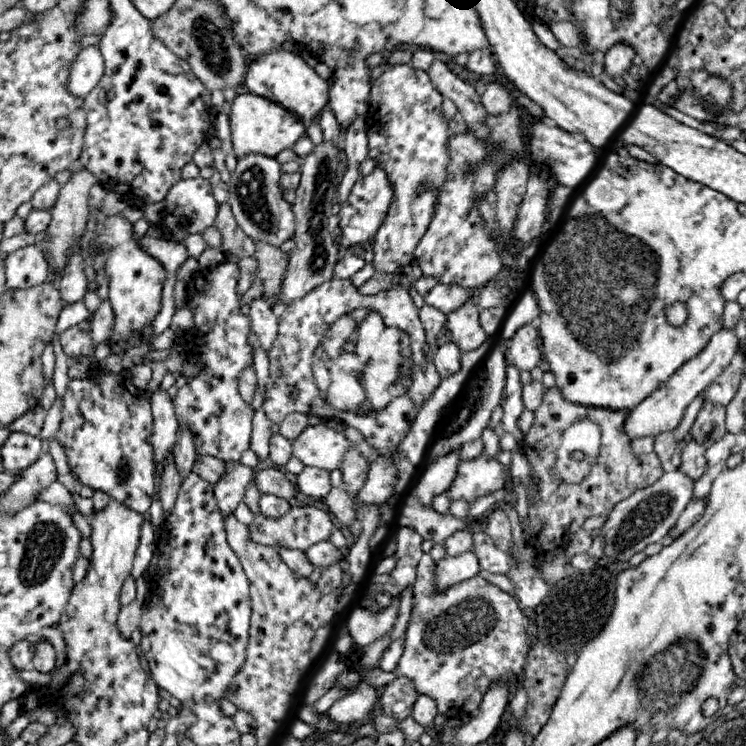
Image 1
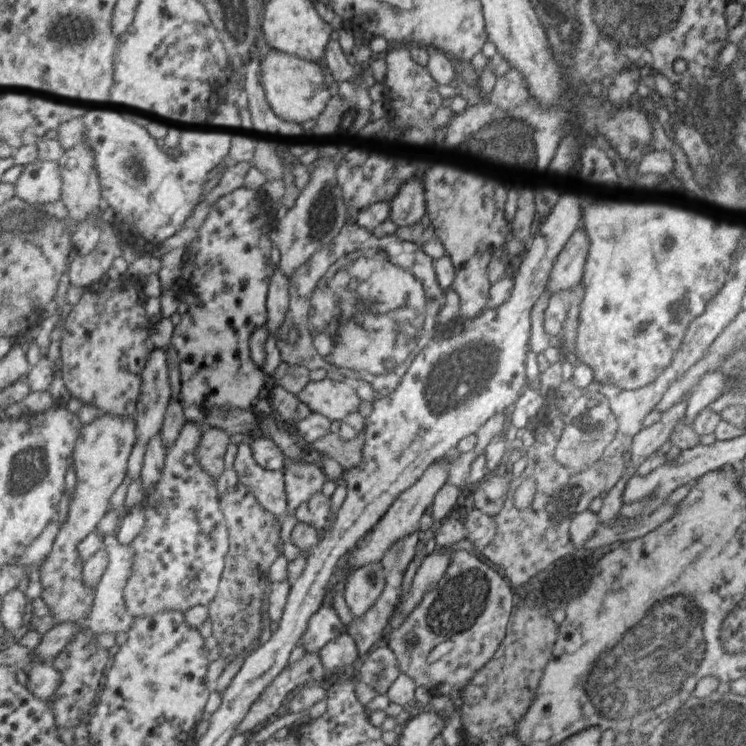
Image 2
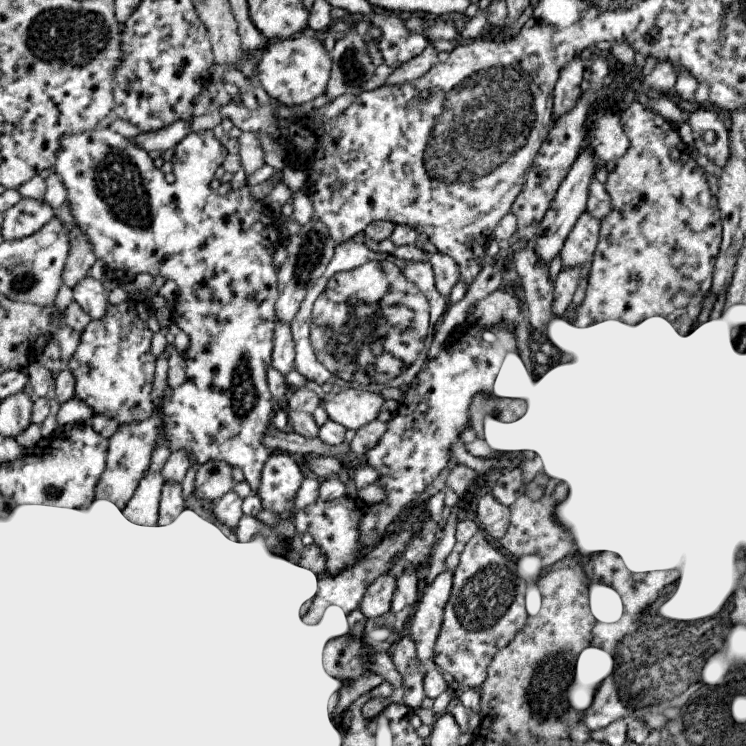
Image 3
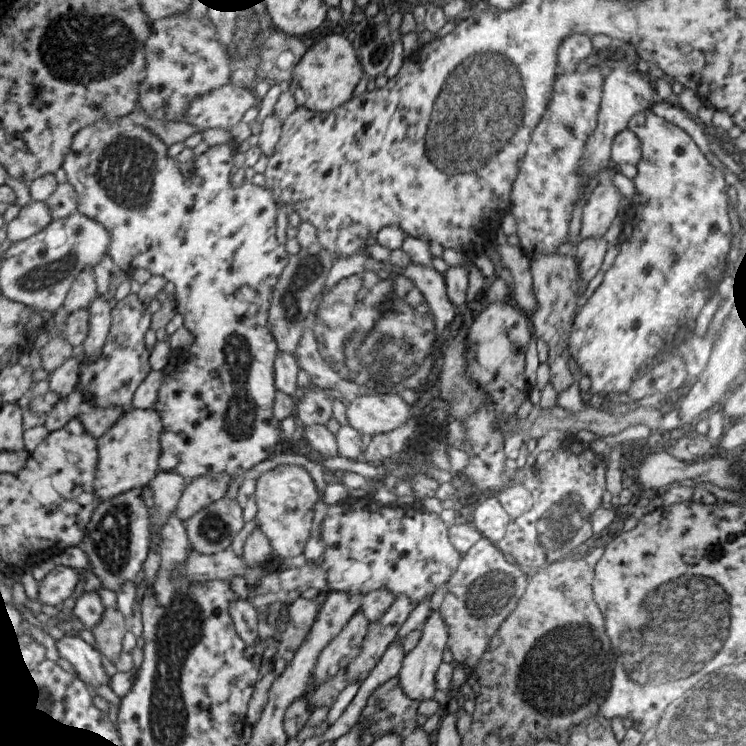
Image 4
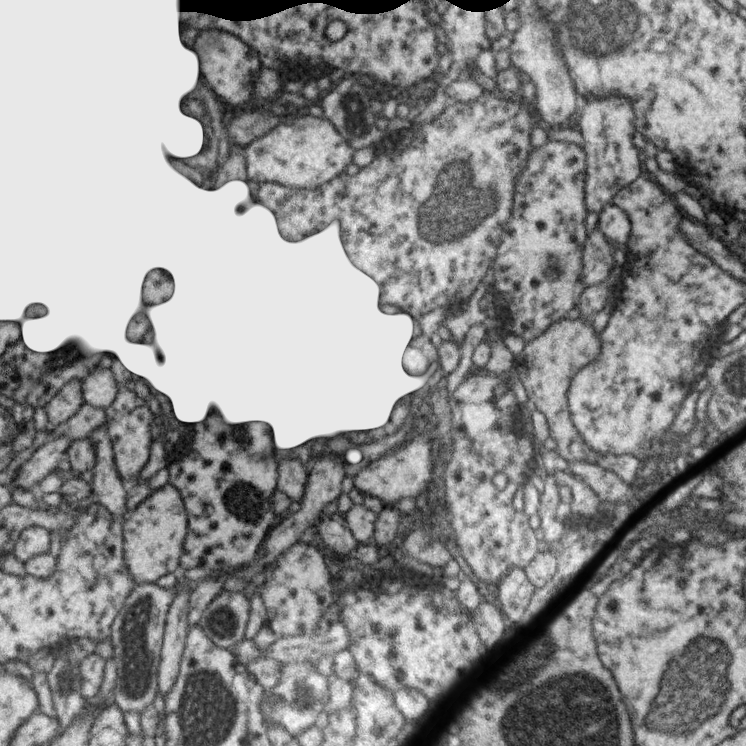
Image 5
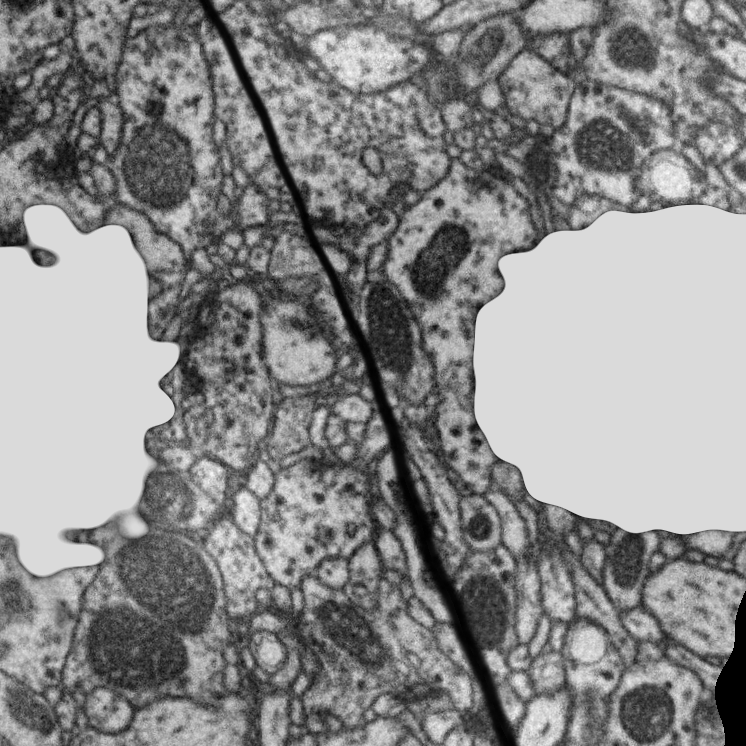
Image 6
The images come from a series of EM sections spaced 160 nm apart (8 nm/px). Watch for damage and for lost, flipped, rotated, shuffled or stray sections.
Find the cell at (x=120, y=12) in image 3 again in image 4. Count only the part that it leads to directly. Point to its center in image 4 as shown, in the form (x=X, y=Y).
(x=166, y=0)

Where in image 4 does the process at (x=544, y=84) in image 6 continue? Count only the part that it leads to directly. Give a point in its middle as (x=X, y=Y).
(x=222, y=109)

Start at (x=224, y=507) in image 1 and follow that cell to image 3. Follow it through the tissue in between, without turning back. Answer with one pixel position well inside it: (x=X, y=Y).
(x=214, y=479)

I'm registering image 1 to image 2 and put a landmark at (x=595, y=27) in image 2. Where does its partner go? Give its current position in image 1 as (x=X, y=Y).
(x=575, y=27)

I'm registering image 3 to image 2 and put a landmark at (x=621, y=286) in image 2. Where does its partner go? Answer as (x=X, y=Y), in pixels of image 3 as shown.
(x=619, y=284)

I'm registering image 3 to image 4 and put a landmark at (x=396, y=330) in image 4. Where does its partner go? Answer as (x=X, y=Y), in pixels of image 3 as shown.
(x=391, y=319)

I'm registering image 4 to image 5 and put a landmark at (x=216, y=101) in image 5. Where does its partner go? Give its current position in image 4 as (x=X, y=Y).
(x=270, y=26)

